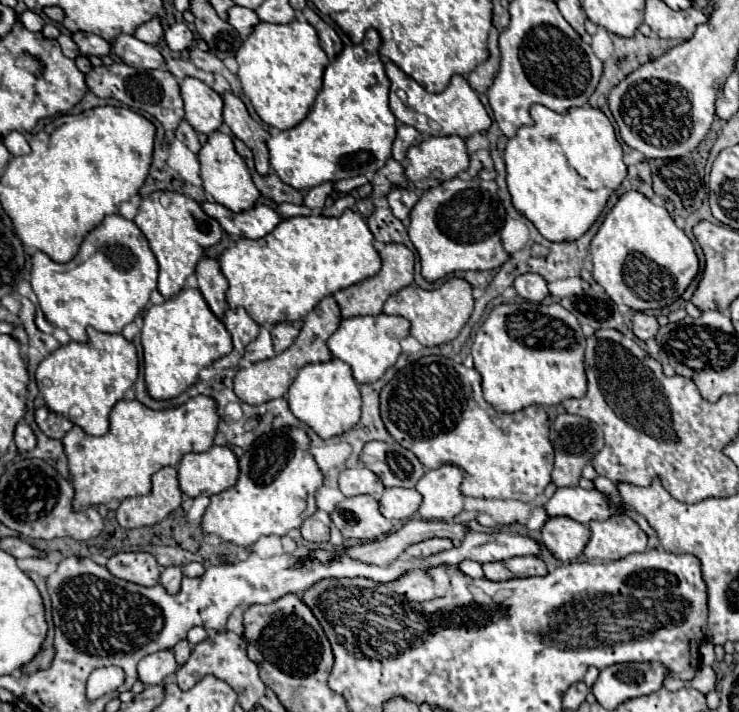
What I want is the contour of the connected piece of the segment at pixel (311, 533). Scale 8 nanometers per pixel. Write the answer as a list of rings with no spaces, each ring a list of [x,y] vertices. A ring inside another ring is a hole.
[[[316,511],[312,517],[308,517],[300,531],[302,531],[302,537],[306,541],[312,541],[312,543],[326,543],[328,537],[330,537],[330,517],[328,513],[324,511]]]

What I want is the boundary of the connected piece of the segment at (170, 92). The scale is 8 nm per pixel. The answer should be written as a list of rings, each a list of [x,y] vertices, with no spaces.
[[[112,63],[110,67],[102,65],[96,69],[90,69],[86,73],[86,85],[94,95],[98,95],[102,99],[116,99],[134,111],[152,115],[164,127],[166,143],[174,141],[174,131],[180,125],[180,121],[184,119],[184,113],[182,113],[182,97],[180,97],[178,81],[174,79],[174,75],[170,71],[156,69],[156,71],[142,73],[140,69],[128,67],[126,63]]]

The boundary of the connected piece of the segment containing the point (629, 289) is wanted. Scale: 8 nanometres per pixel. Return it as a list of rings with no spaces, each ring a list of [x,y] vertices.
[[[628,191],[618,199],[612,211],[604,217],[604,223],[600,225],[596,237],[592,239],[590,255],[594,263],[592,277],[596,279],[596,283],[604,287],[604,291],[614,303],[628,305],[632,311],[662,309],[666,305],[670,307],[690,287],[700,269],[694,245],[688,239],[688,235],[680,227],[676,227],[666,207],[654,205],[640,191]]]

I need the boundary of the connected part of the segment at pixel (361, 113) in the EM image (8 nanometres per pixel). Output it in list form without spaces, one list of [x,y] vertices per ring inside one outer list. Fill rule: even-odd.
[[[368,29],[360,45],[346,47],[326,67],[324,85],[306,119],[292,129],[274,133],[266,141],[270,151],[270,165],[286,185],[298,191],[308,191],[326,181],[338,181],[354,175],[372,175],[380,167],[384,167],[386,159],[390,157],[390,141],[394,141],[394,133],[396,133],[396,117],[388,107],[390,79],[386,75],[378,49],[380,49],[380,35],[374,29]]]

